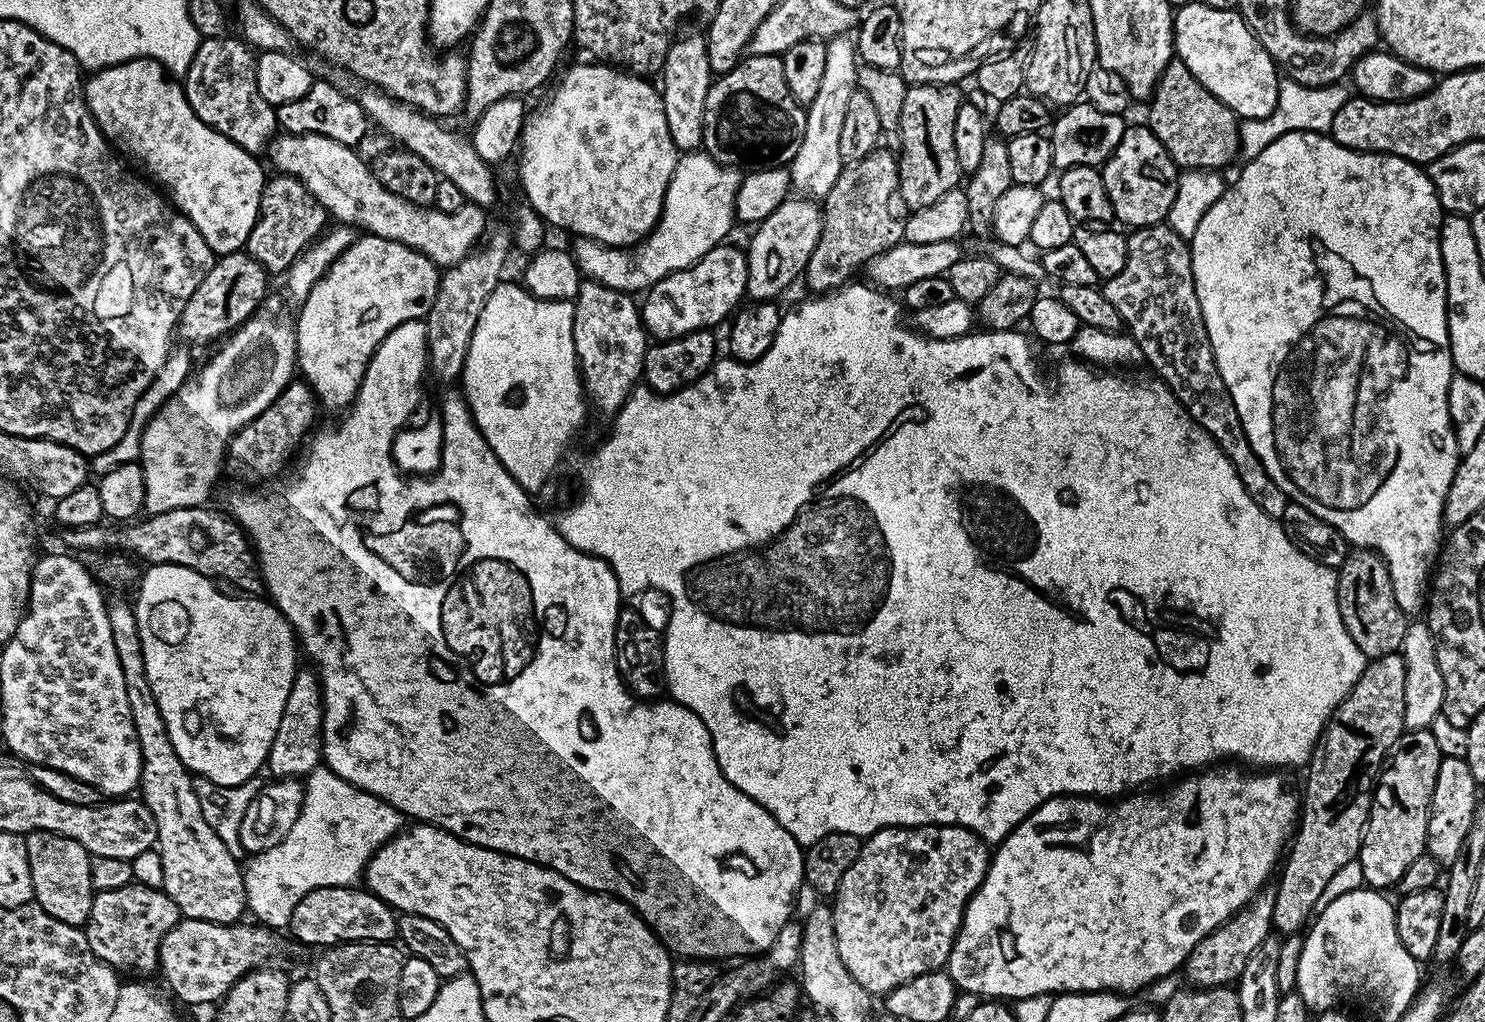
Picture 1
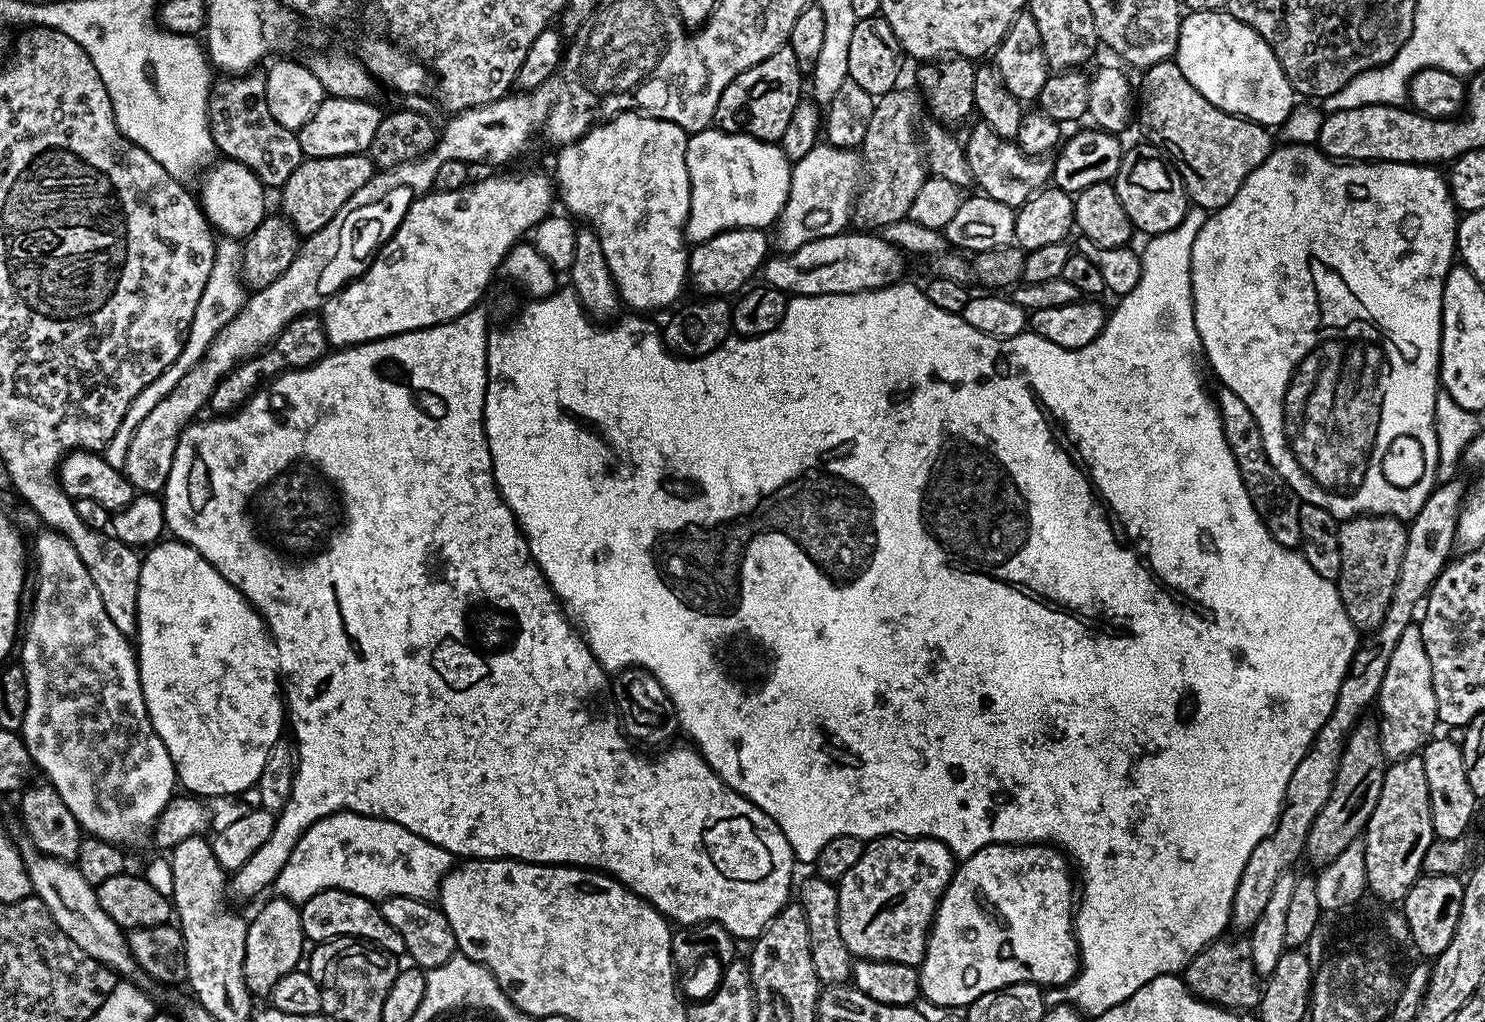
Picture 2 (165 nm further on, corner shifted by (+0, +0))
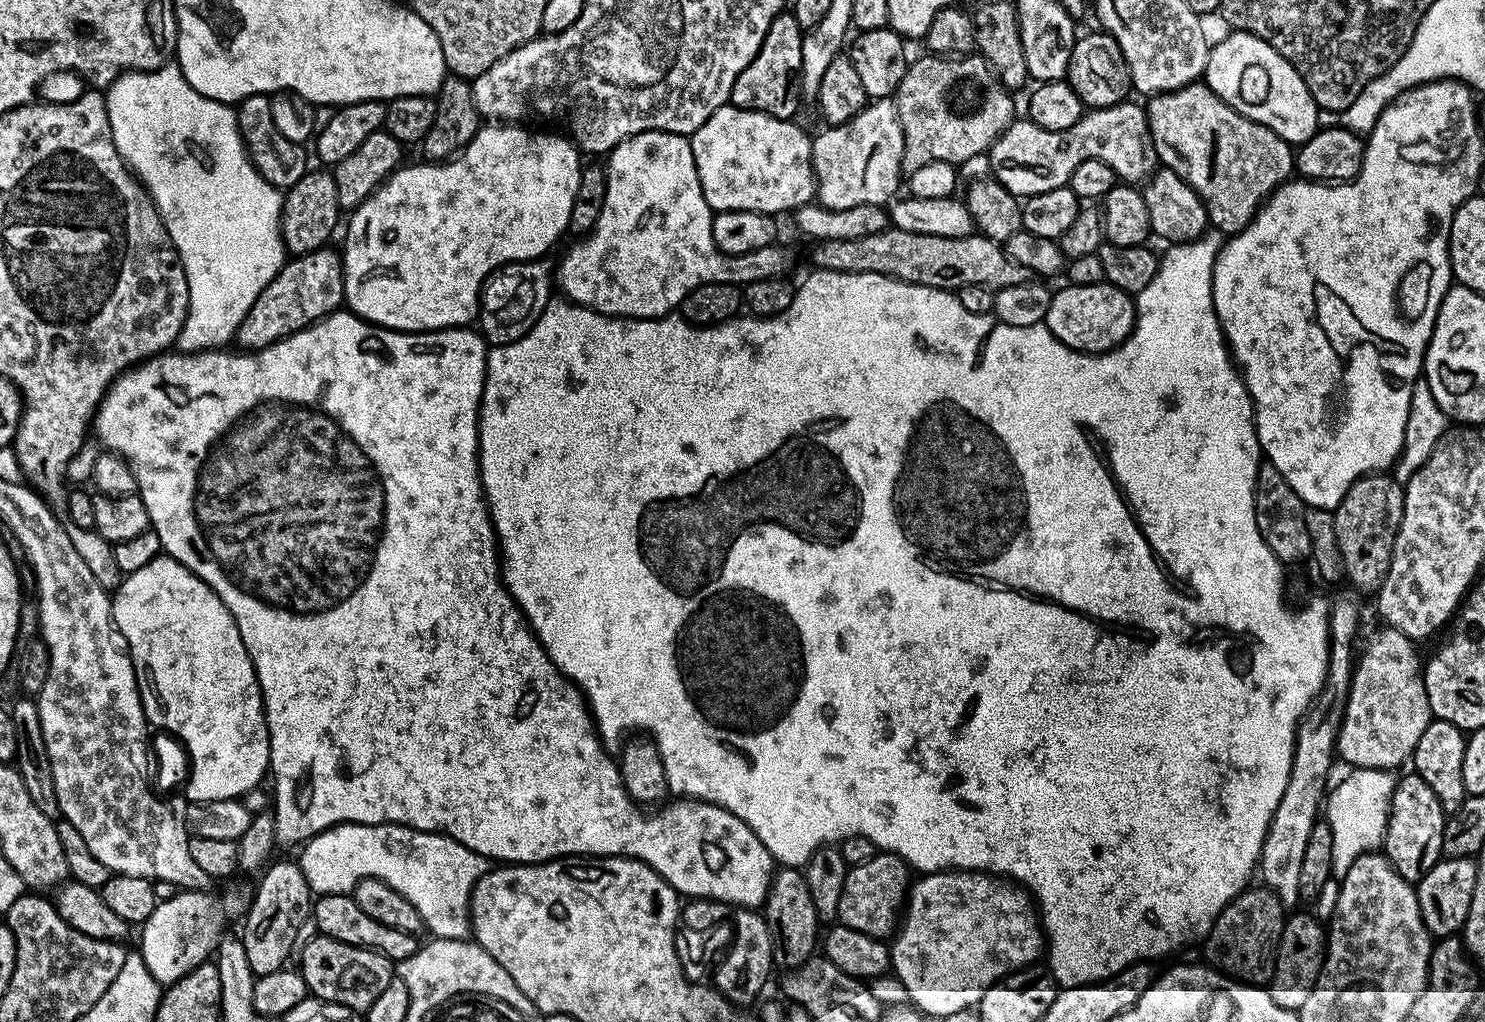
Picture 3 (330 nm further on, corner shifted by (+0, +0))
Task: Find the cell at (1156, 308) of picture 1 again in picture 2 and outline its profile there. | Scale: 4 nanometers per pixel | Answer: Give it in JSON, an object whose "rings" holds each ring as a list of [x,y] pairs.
{"rings":[[[1221,387],[1215,393],[1214,399],[1216,407],[1222,418],[1224,427],[1224,437],[1230,446],[1230,454],[1234,454],[1234,462],[1238,462],[1238,474],[1242,474],[1242,482],[1246,486],[1246,494],[1258,510],[1258,518],[1266,526],[1268,535],[1287,548],[1299,549],[1300,539],[1302,538],[1302,526],[1300,525],[1300,506],[1301,499],[1296,491],[1292,489],[1274,470],[1270,458],[1266,454],[1266,446],[1262,442],[1262,430],[1258,430],[1254,414],[1250,414],[1250,406],[1238,398],[1229,388]]]}

